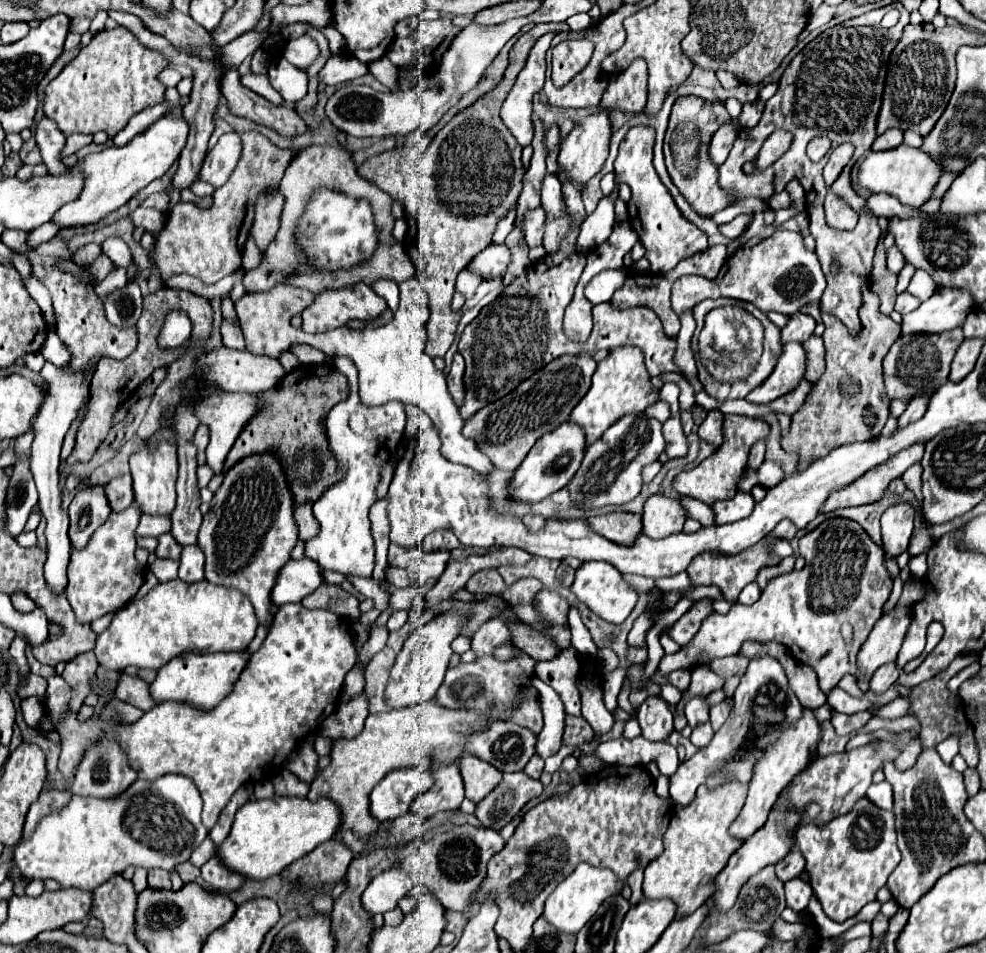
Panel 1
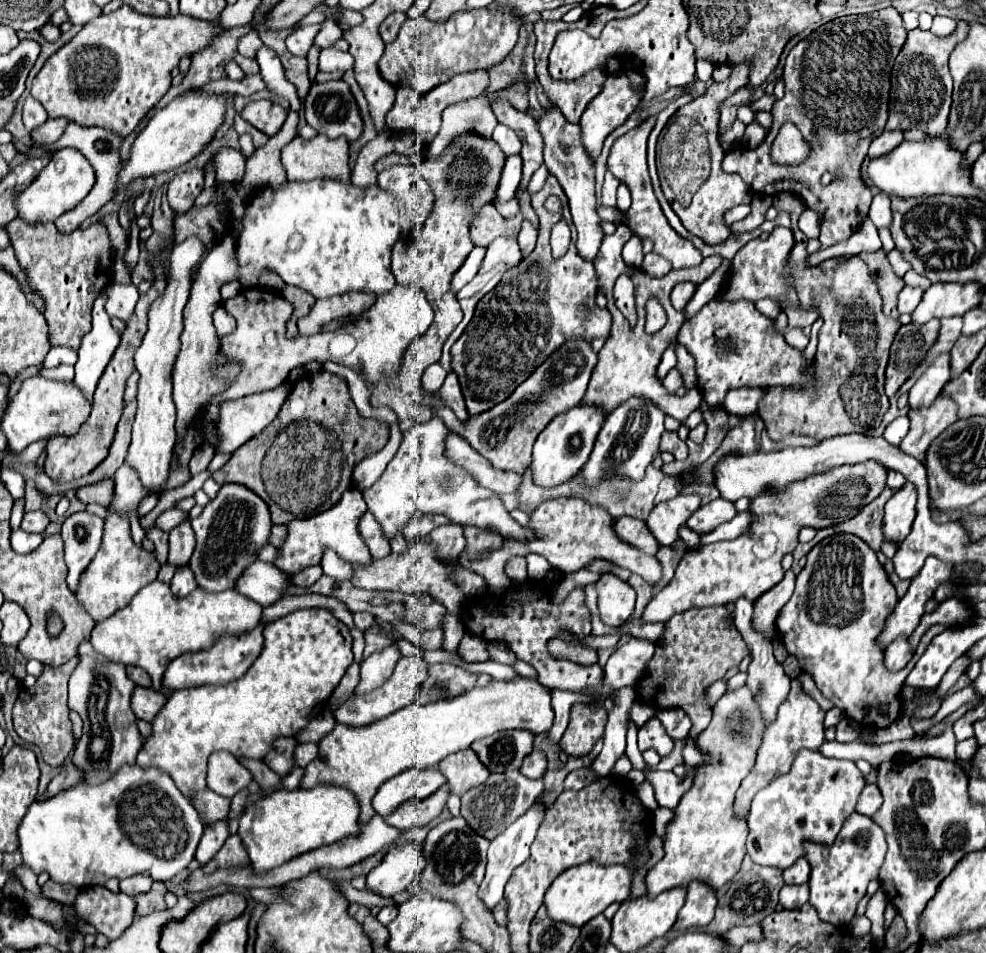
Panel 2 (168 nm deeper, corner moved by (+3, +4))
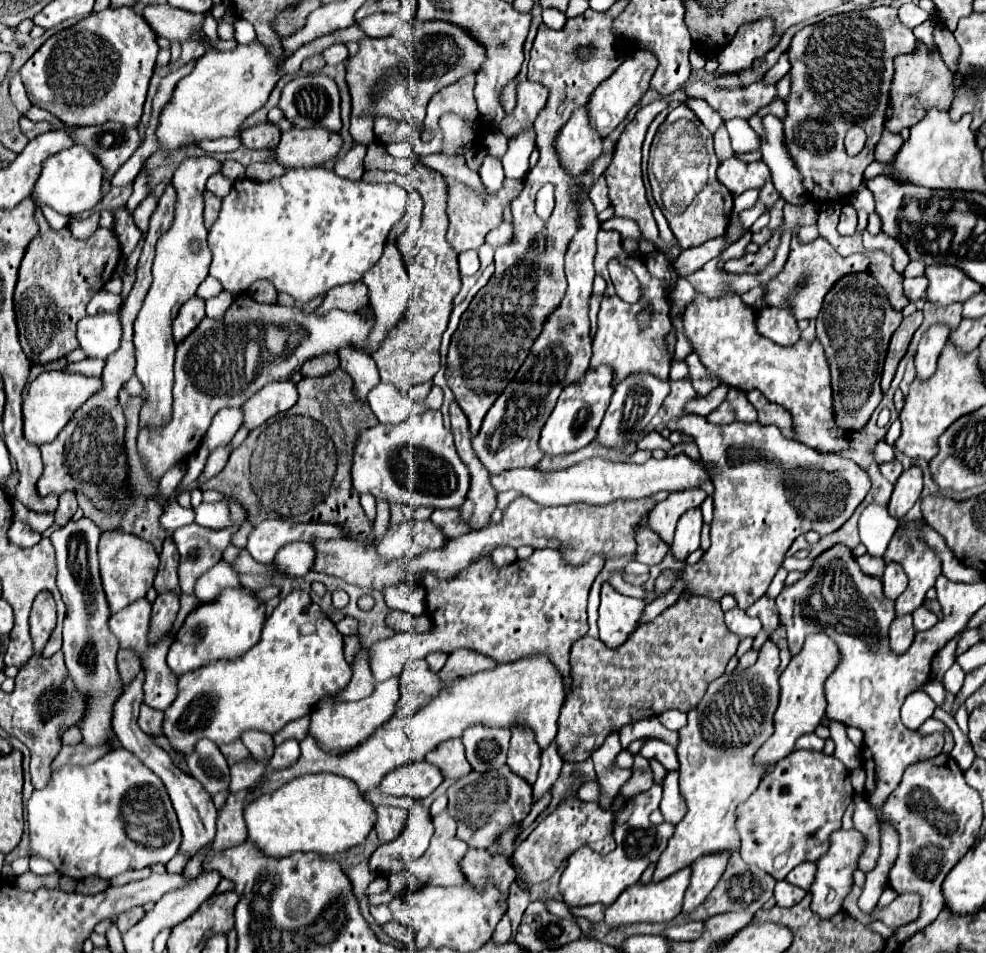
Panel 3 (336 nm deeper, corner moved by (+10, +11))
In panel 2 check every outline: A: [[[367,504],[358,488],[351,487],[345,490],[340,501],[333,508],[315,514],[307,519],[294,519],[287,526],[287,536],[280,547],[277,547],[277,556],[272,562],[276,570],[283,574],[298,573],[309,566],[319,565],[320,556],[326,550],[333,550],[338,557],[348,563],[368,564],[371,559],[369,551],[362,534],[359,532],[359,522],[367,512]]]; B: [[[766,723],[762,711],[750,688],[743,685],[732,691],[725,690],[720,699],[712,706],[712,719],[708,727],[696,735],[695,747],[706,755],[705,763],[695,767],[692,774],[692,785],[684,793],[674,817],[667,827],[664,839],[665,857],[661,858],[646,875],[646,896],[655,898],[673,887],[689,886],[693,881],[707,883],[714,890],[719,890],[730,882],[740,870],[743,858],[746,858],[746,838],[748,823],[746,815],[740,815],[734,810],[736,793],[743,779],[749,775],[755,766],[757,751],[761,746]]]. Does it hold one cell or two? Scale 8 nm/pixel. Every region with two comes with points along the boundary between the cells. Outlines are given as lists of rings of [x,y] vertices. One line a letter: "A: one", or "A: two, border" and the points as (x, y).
A: one
B: one

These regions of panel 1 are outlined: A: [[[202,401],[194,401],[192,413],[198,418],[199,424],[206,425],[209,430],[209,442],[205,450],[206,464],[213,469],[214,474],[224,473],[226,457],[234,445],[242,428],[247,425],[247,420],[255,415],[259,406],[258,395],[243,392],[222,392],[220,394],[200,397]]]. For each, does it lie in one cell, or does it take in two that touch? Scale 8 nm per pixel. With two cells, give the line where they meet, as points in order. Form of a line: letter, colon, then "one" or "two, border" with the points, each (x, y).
A: one

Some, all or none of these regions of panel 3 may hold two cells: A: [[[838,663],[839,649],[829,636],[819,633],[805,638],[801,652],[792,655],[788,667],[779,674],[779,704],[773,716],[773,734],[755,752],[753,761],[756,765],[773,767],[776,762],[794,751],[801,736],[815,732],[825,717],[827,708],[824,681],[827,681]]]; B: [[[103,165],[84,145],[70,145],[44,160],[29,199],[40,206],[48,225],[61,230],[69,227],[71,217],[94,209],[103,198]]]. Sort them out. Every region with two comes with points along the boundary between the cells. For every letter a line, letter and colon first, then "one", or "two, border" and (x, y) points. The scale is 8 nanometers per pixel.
A: one
B: two, border (40, 206), (42, 204), (49, 206), (61, 214), (71, 216)

